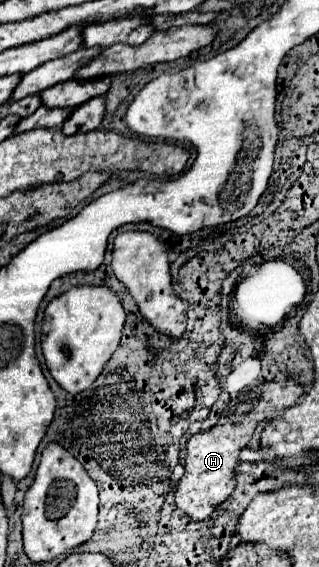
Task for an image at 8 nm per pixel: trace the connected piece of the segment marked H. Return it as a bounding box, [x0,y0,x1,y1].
[175,378,303,520]

